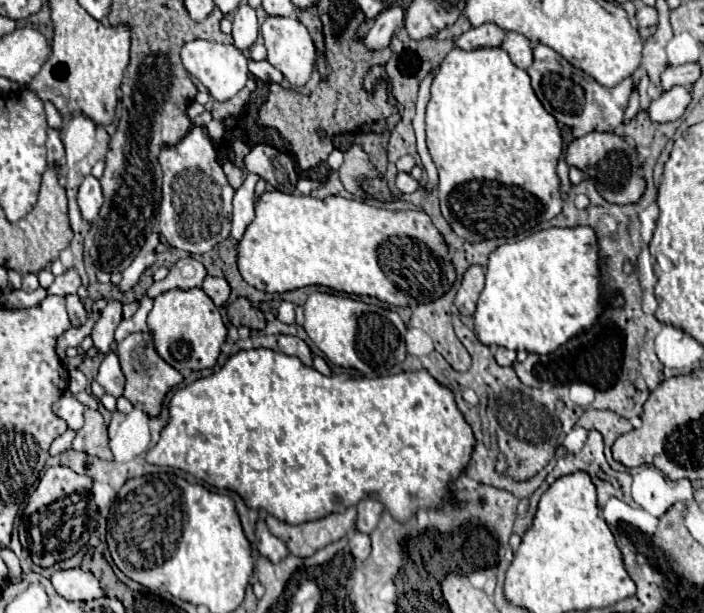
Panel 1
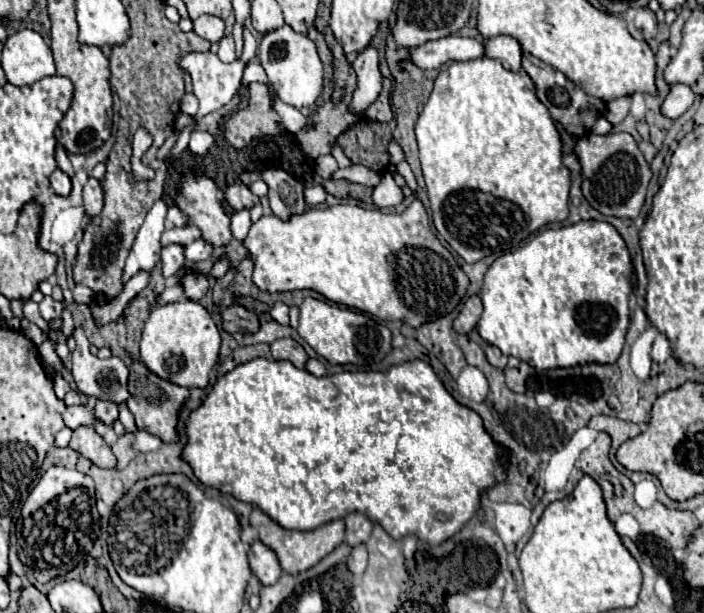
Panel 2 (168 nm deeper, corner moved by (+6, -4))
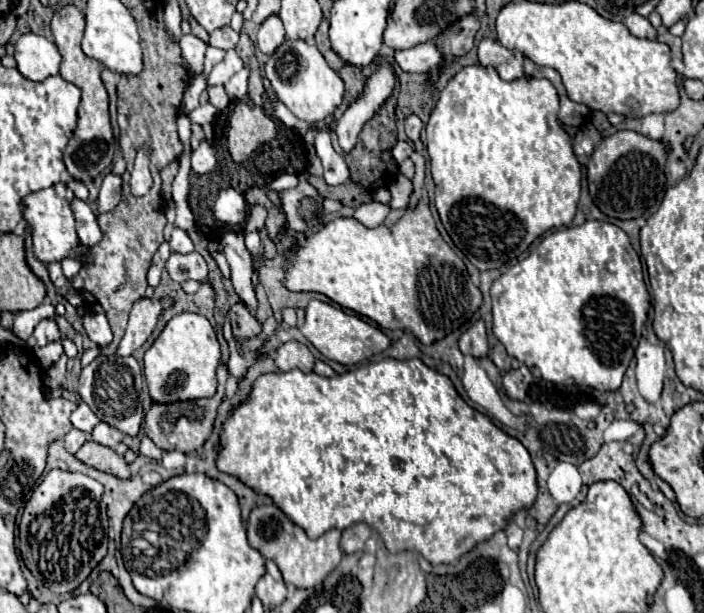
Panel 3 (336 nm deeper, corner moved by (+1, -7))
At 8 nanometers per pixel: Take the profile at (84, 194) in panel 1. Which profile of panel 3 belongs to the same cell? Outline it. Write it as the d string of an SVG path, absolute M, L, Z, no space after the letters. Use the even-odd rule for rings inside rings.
M109 173L103 179L99 197L97 197L97 209L99 213L107 213L115 209L121 203L121 177L115 173Z

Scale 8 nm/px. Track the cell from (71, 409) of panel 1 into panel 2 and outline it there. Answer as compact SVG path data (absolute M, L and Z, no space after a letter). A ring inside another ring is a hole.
M80 404L80 406L68 406L62 418L70 430L76 430L78 426L92 424L92 416L94 416L94 406L92 404L86 404L86 406Z

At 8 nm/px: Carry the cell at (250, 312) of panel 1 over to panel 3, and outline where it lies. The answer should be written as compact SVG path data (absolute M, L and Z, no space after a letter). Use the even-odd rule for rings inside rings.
M235 303L229 309L229 317L231 317L235 339L251 339L261 333L259 321L255 319L255 315L249 311L245 303Z

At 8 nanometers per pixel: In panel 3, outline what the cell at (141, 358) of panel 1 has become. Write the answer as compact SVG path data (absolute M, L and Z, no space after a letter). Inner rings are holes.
M221 371L219 391L211 399L195 399L185 403L173 403L173 405L157 405L153 403L151 409L145 415L145 435L163 451L181 451L181 453L195 453L203 447L203 443L209 439L213 431L213 421L217 417L217 407L225 397L225 377L227 373Z

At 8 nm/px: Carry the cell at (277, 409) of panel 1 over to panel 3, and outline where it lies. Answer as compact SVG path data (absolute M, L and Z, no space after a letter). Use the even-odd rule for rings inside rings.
M387 357L383 361L365 363L357 369L345 371L343 375L335 377L321 377L317 373L303 373L301 369L293 369L287 373L269 373L261 375L255 385L253 393L247 403L239 405L233 415L223 423L223 435L221 435L221 453L217 457L217 467L223 473L229 473L237 479L241 479L247 487L251 487L257 495L269 495L279 509L289 515L293 523L303 527L311 539L321 537L329 529L345 529L355 523L367 523L371 529L375 529L389 553L399 551L417 551L421 553L431 565L449 563L455 565L459 557L467 551L471 551L477 543L483 543L493 537L493 533L505 529L505 525L511 521L511 517L521 509L531 509L535 503L535 497L539 493L537 487L537 473L531 461L529 451L521 445L519 439L507 435L503 429L497 429L491 417L485 413L479 413L477 409L471 409L461 395L455 391L455 385L451 379L443 373L437 373L435 369L429 369L421 359L393 359Z

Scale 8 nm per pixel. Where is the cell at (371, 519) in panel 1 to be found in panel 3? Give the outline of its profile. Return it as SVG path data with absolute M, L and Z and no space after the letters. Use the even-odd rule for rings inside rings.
M357 523L353 527L343 529L339 545L341 545L343 553L357 553L357 551L365 549L365 541L369 539L369 535L371 535L371 529L365 523Z

